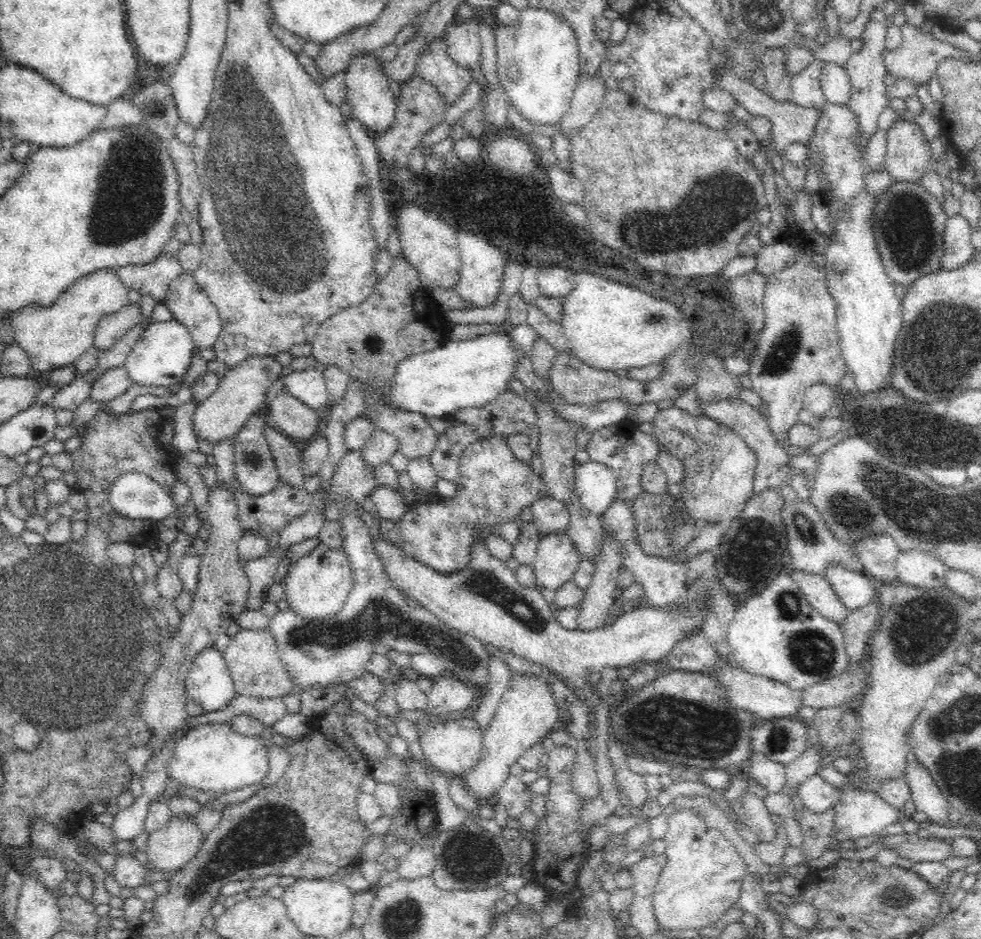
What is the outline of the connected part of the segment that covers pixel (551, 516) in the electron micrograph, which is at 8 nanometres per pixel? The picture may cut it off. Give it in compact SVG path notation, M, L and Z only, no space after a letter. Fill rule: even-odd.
M548 496L531 506L533 522L540 538L556 533L566 533L570 524L570 513L562 502Z

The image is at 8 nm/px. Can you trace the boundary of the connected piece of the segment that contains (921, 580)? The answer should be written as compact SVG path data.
M914 550L902 551L898 556L899 582L910 587L933 591L946 587L947 568L934 556Z

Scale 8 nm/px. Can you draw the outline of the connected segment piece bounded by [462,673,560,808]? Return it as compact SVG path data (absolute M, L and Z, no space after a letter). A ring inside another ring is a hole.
M513 673L508 688L502 695L498 710L483 732L483 750L480 761L468 773L464 774L462 786L480 805L495 805L499 791L510 778L511 768L520 762L520 758L539 744L554 730L560 721L556 701L550 693L546 681L538 675Z

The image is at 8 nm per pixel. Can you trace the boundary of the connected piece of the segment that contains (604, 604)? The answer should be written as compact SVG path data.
M603 538L602 558L595 567L590 586L585 592L576 615L577 628L582 631L598 630L606 626L617 589L617 574L621 569L620 545Z

